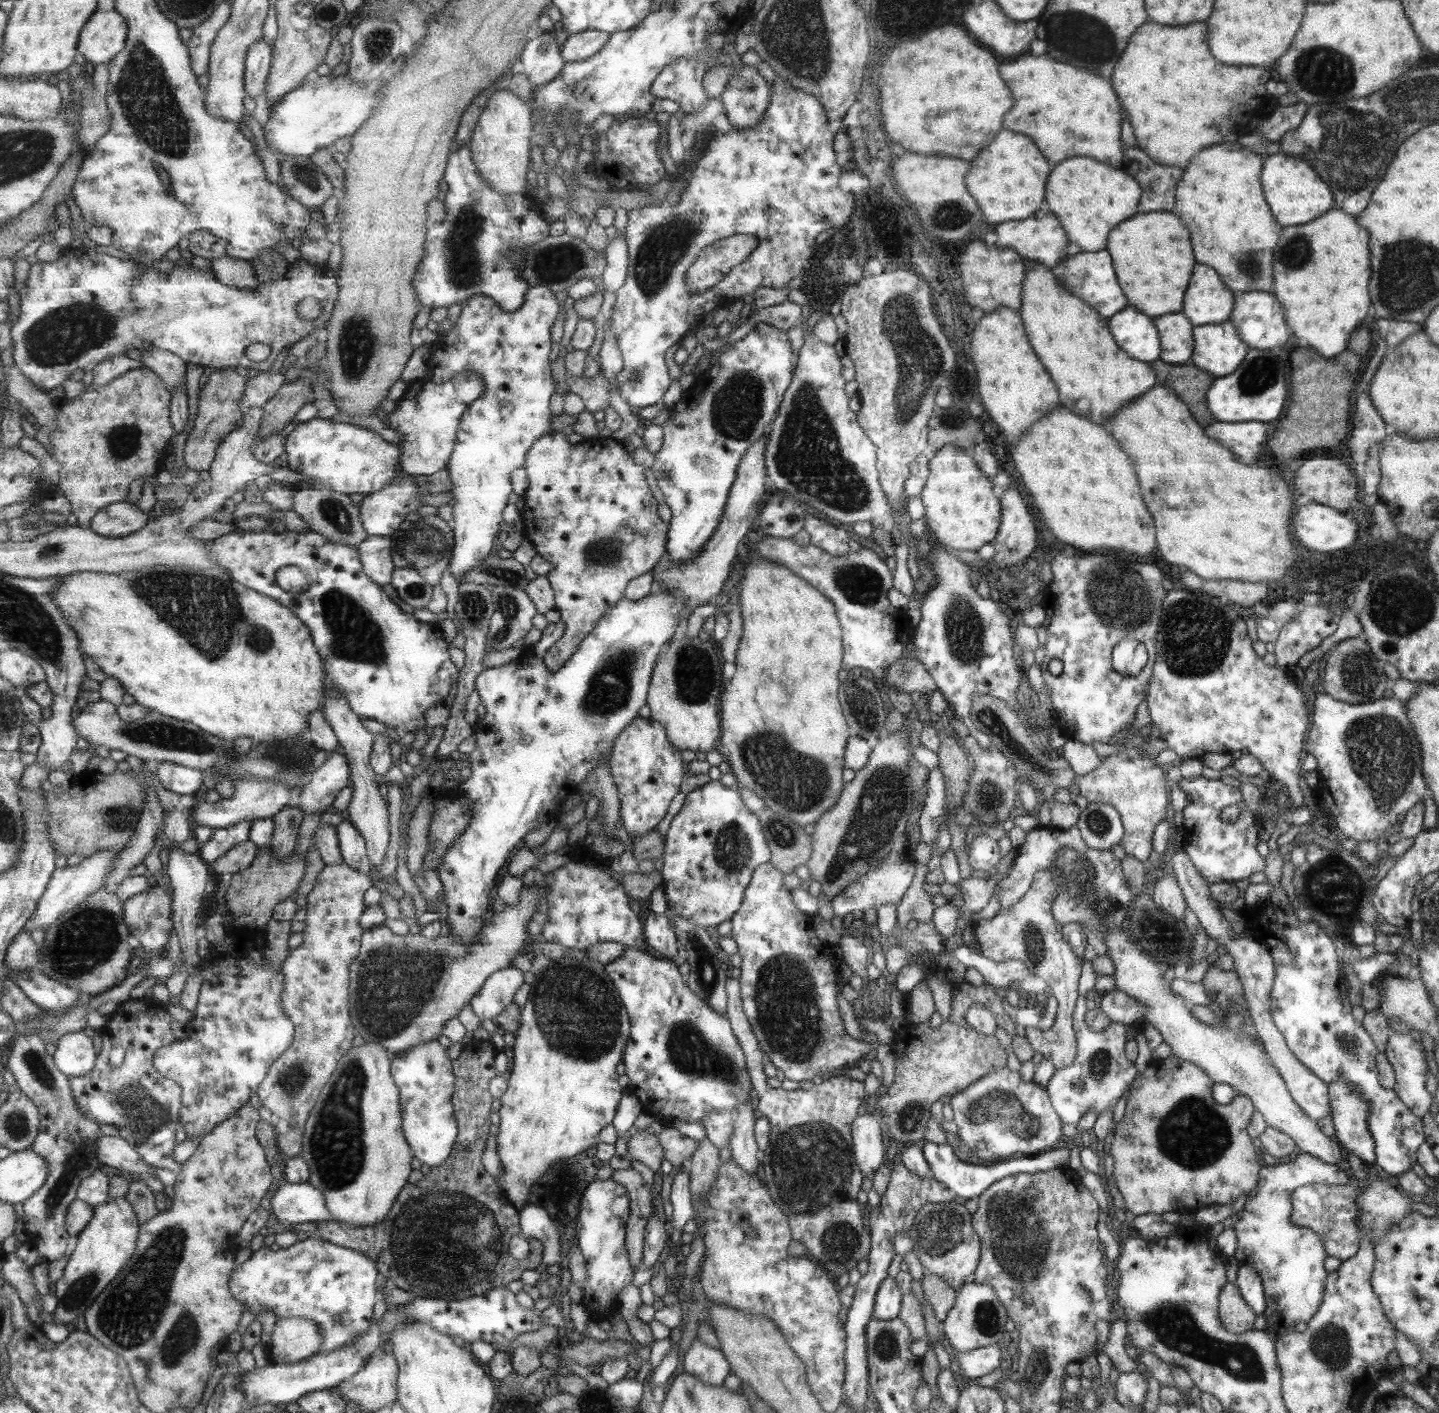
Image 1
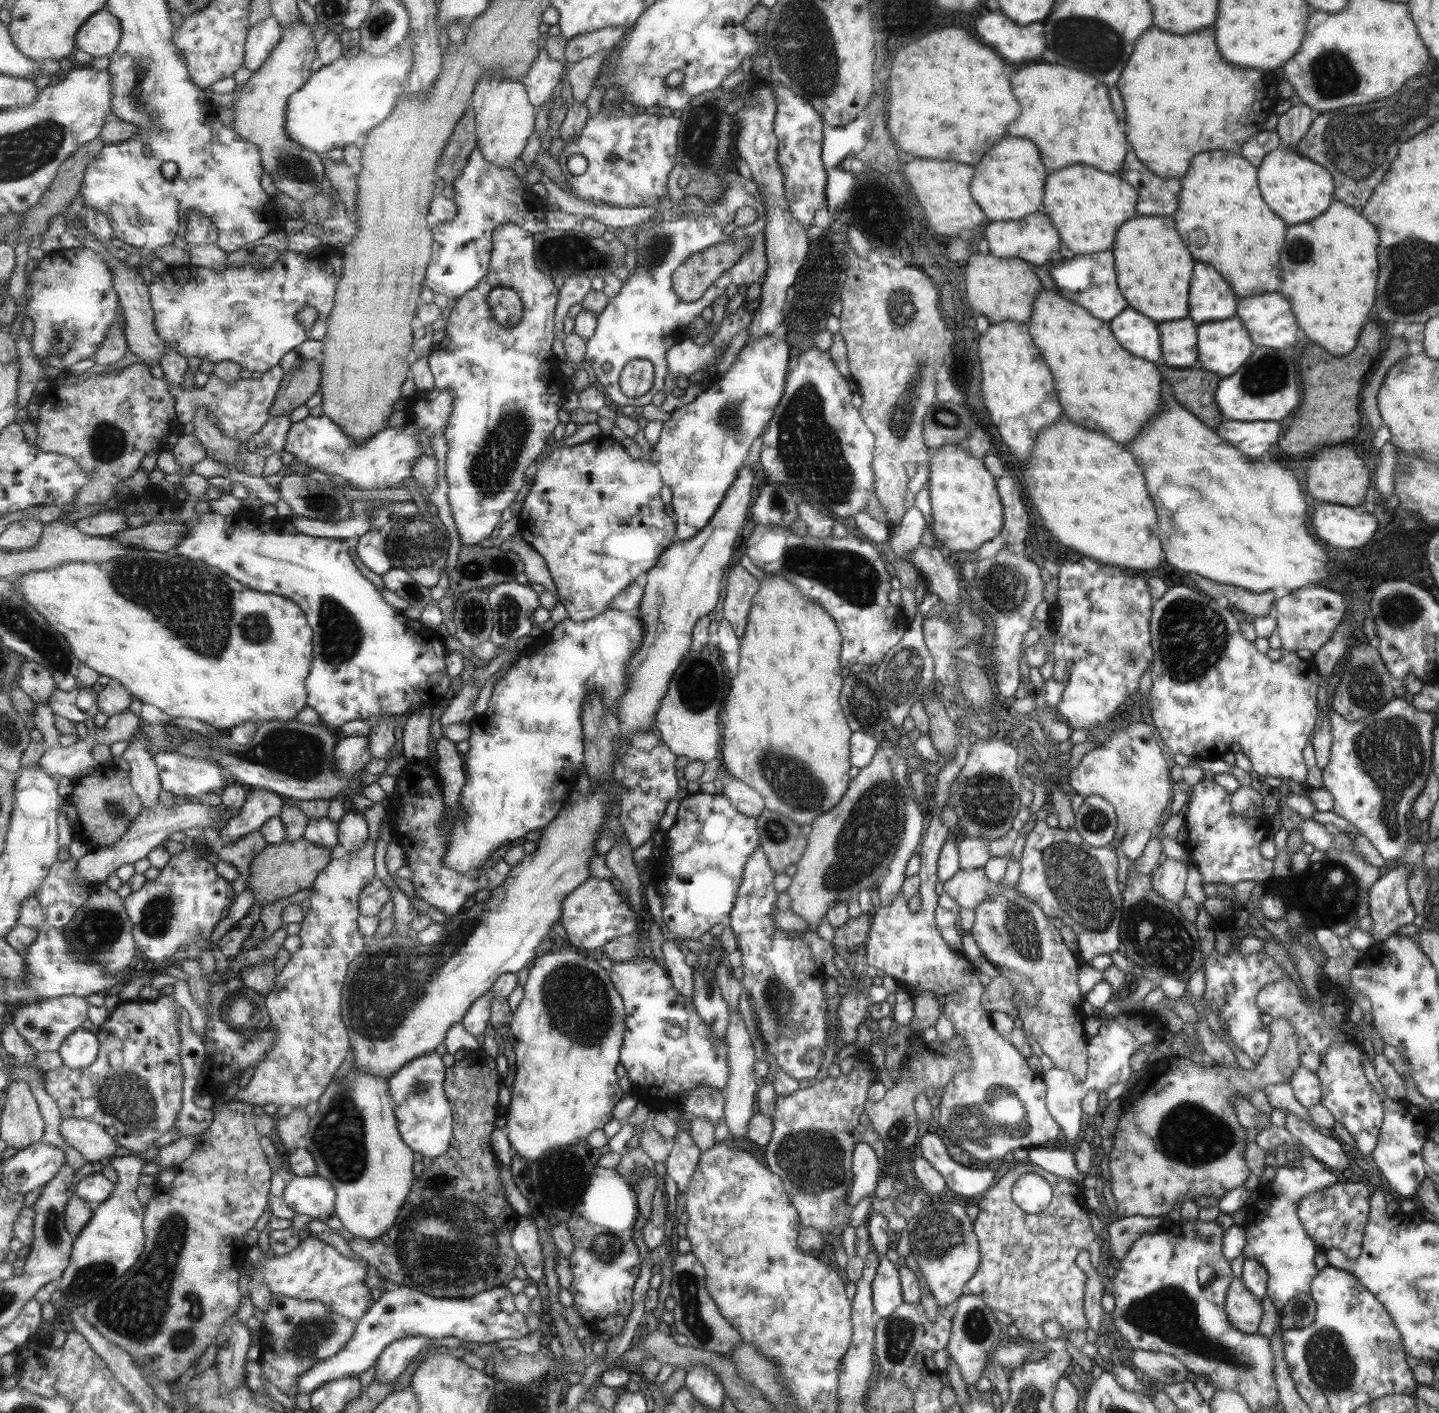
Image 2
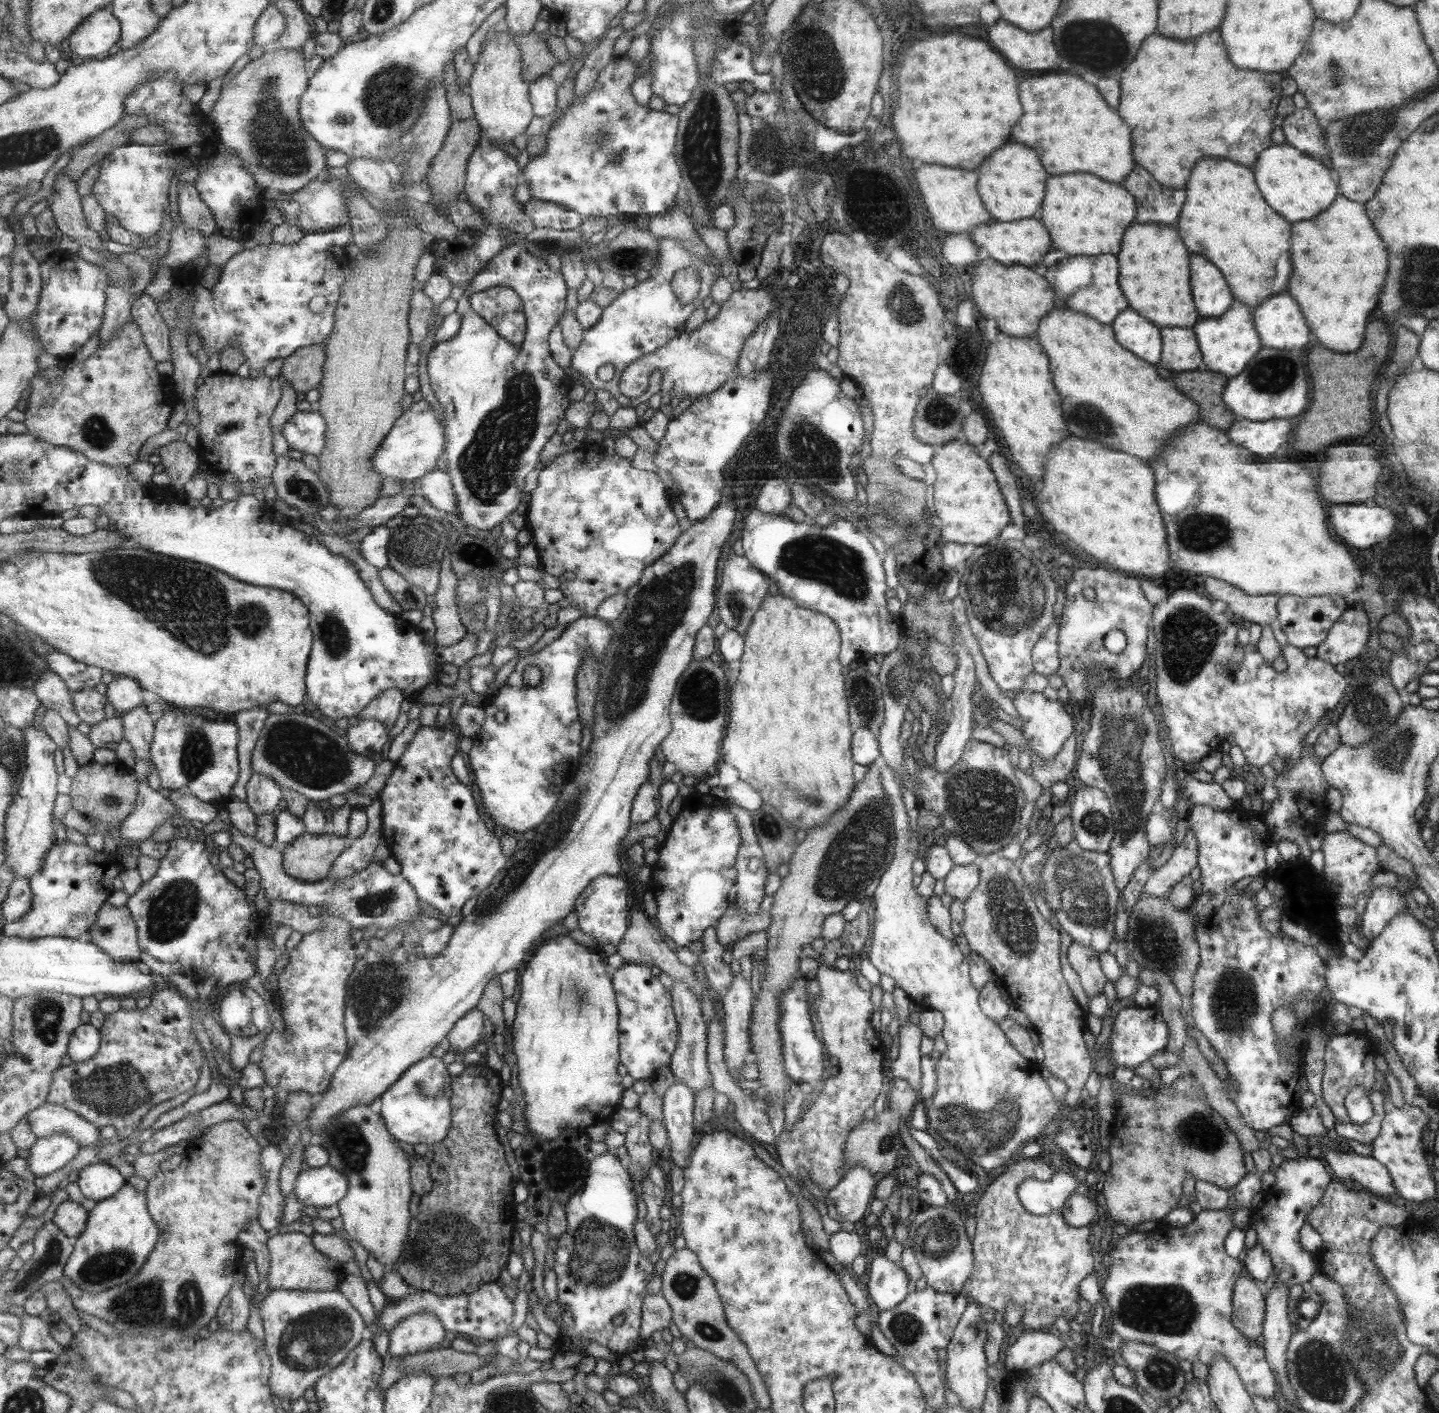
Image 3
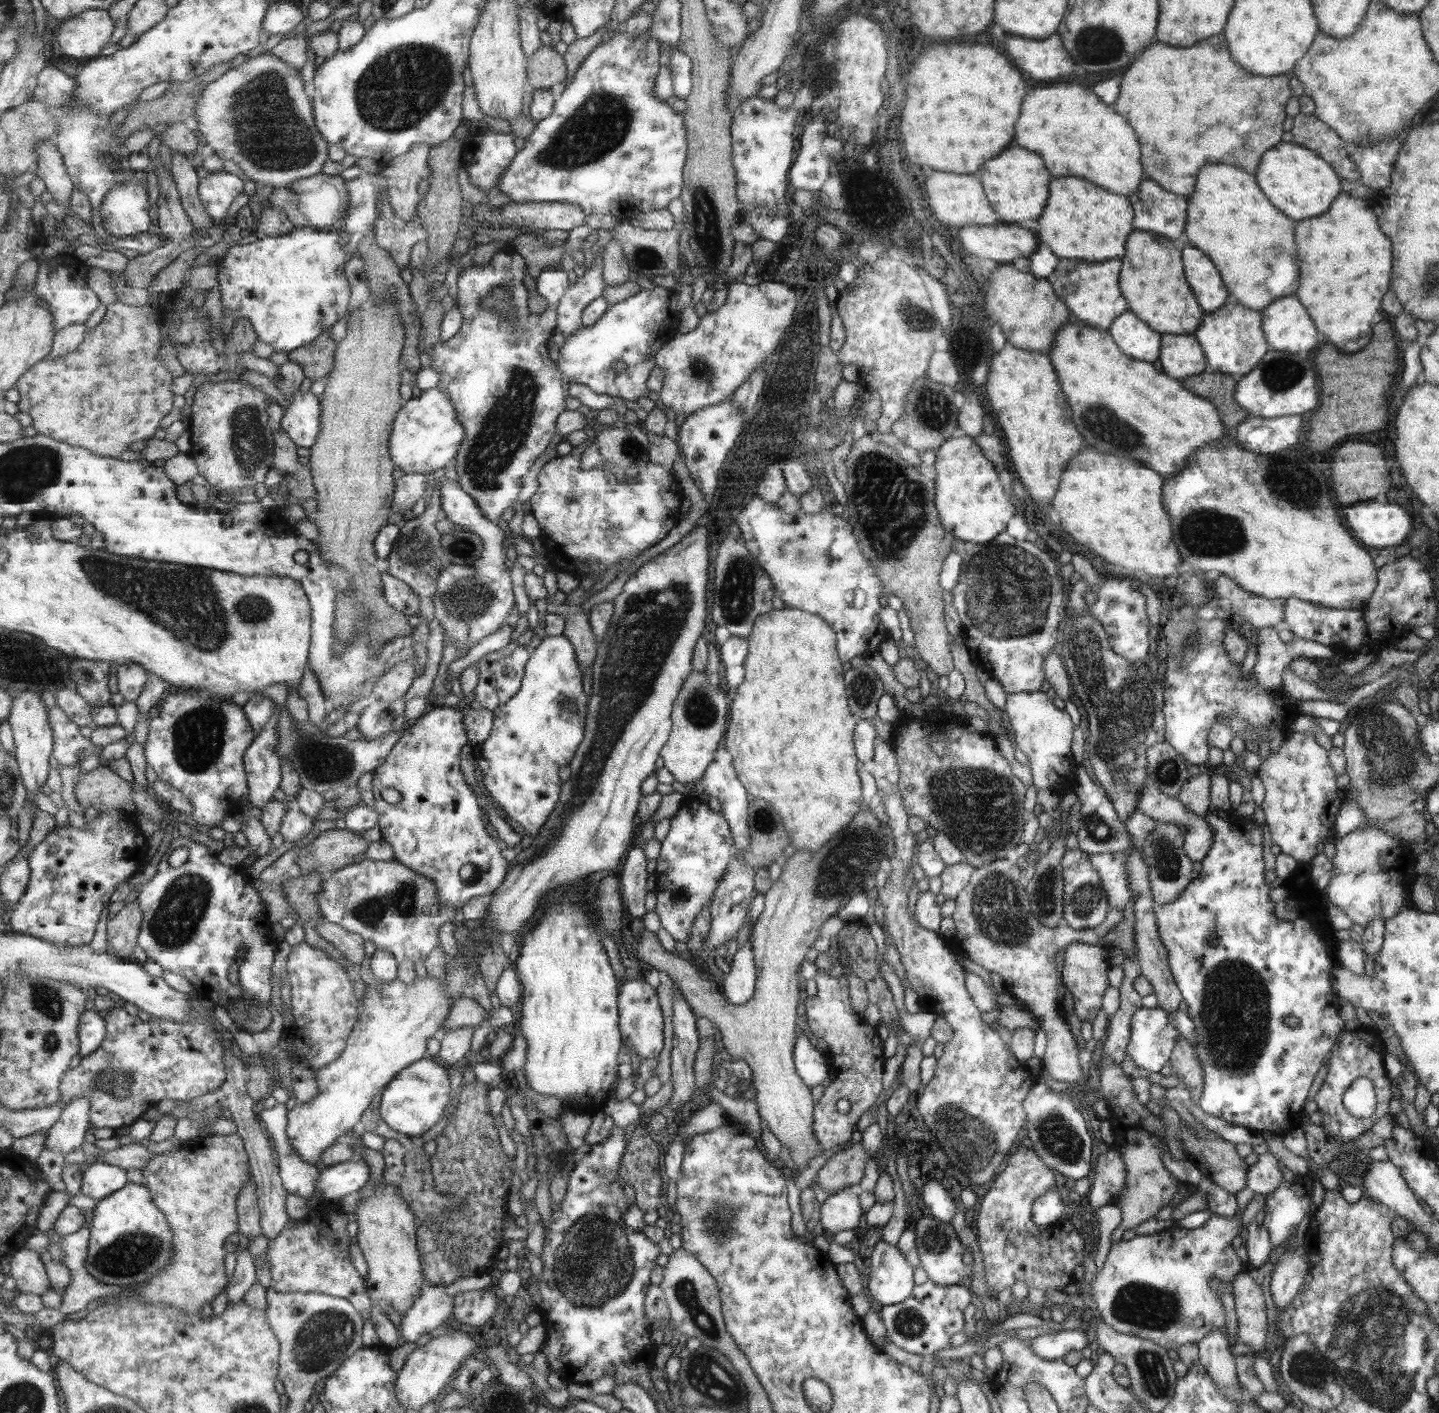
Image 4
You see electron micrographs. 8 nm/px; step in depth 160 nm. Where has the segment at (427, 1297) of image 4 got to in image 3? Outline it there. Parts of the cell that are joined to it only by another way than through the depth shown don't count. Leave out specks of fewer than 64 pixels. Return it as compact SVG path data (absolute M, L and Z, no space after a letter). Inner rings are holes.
M424 1310L396 1324L389 1334L389 1349L393 1356L407 1356L446 1345L445 1327L439 1317Z

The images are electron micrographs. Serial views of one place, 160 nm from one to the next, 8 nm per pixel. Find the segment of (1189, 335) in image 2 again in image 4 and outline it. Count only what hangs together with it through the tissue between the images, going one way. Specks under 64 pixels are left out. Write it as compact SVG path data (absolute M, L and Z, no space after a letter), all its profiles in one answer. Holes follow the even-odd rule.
M1163 334L1158 359L1167 376L1181 380L1184 376L1202 373L1208 370L1205 358L1193 336Z

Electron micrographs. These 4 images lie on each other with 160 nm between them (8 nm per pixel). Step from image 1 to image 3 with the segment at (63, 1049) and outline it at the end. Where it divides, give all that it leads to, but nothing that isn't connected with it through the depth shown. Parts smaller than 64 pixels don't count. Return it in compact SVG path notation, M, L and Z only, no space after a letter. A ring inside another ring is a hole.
M83 1023L75 1029L72 1036L68 1056L74 1062L83 1063L92 1060L100 1051L102 1032L90 1023Z

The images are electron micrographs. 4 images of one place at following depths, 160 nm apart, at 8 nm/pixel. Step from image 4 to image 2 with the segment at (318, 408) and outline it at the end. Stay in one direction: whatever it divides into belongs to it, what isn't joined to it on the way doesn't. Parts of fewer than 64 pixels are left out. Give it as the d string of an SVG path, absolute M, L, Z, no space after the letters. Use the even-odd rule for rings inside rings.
M323 414L318 417L307 416L293 423L288 432L286 452L294 455L299 463L309 465L312 472L337 475L360 491L399 489L402 480L413 477L414 466L423 456L419 443L422 435L420 428L407 419L403 425L387 426L371 440L359 444L347 436L341 425Z

